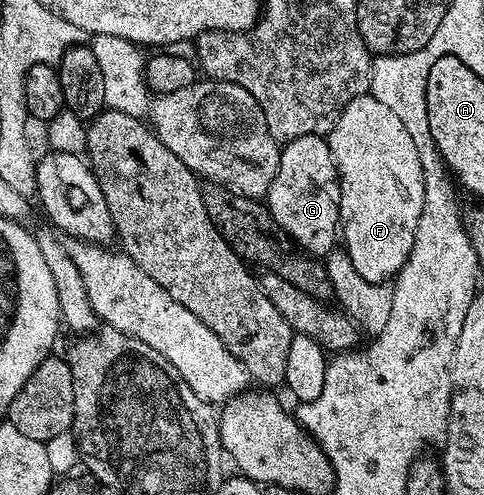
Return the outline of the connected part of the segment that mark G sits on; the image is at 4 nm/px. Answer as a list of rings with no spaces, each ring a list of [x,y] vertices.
[[[305,135],[282,146],[277,175],[273,175],[265,204],[275,222],[304,253],[323,259],[336,248],[341,233],[339,169],[335,166],[326,137]]]

